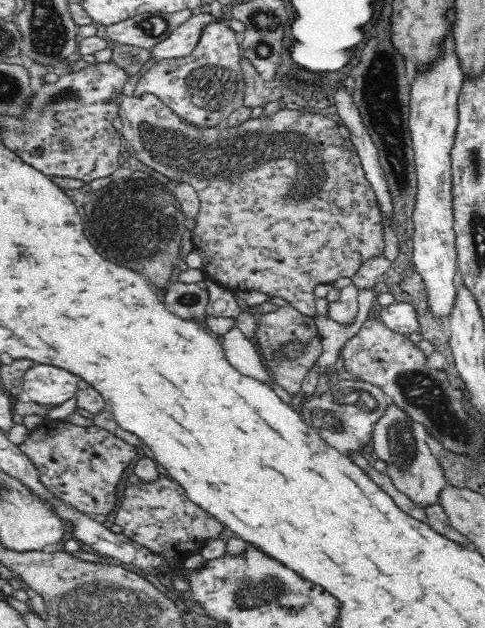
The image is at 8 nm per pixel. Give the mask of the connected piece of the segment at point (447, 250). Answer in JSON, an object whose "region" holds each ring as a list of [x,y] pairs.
{"region":[[[453,39],[445,44],[445,56],[429,74],[413,83],[409,119],[416,170],[416,195],[412,211],[413,249],[411,263],[422,276],[430,316],[436,322],[451,319],[458,293],[457,250],[453,228],[453,150],[459,124],[459,105],[464,85],[462,70],[454,53]]]}

